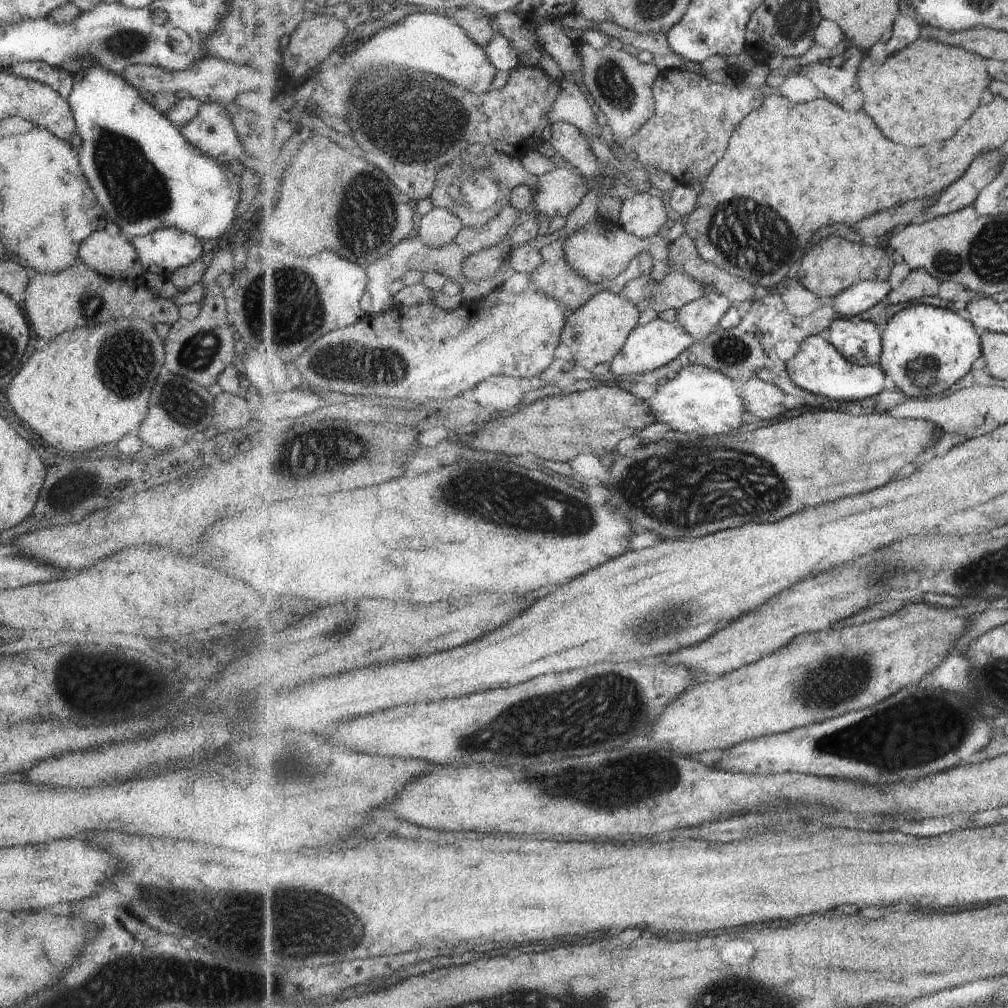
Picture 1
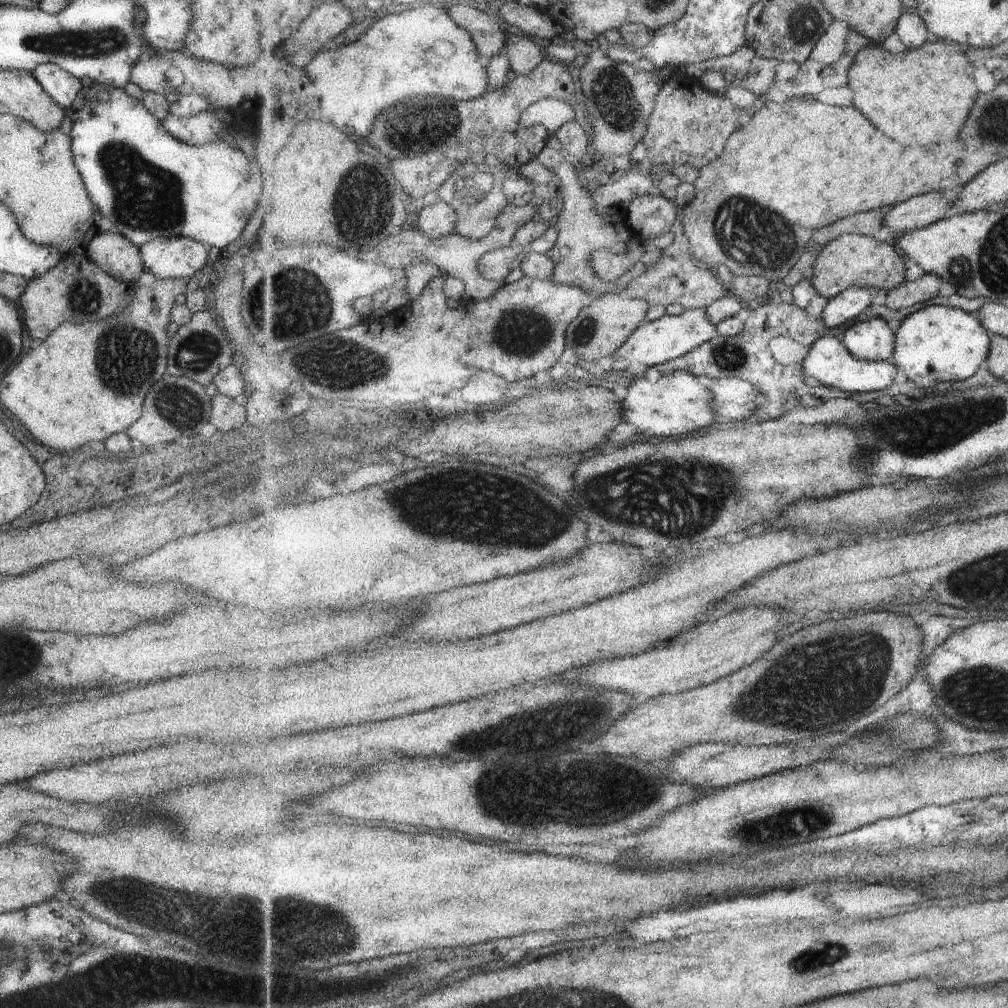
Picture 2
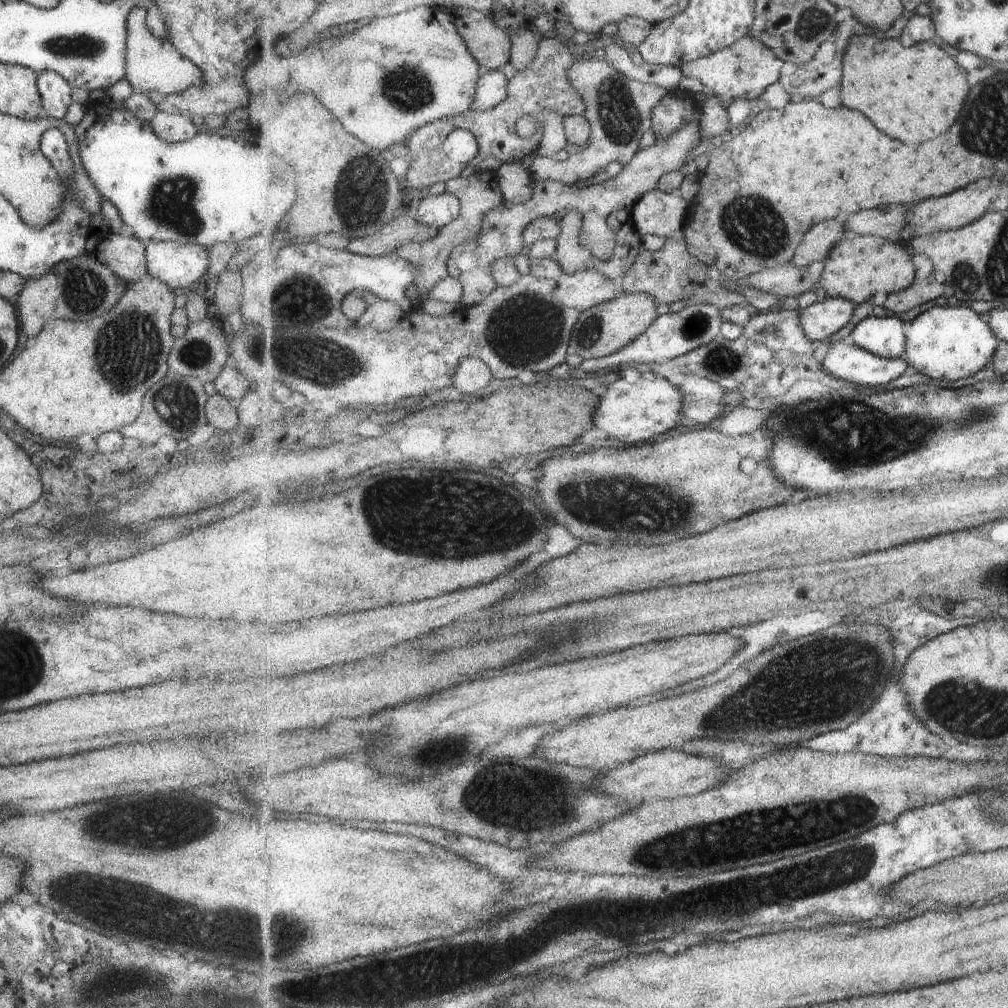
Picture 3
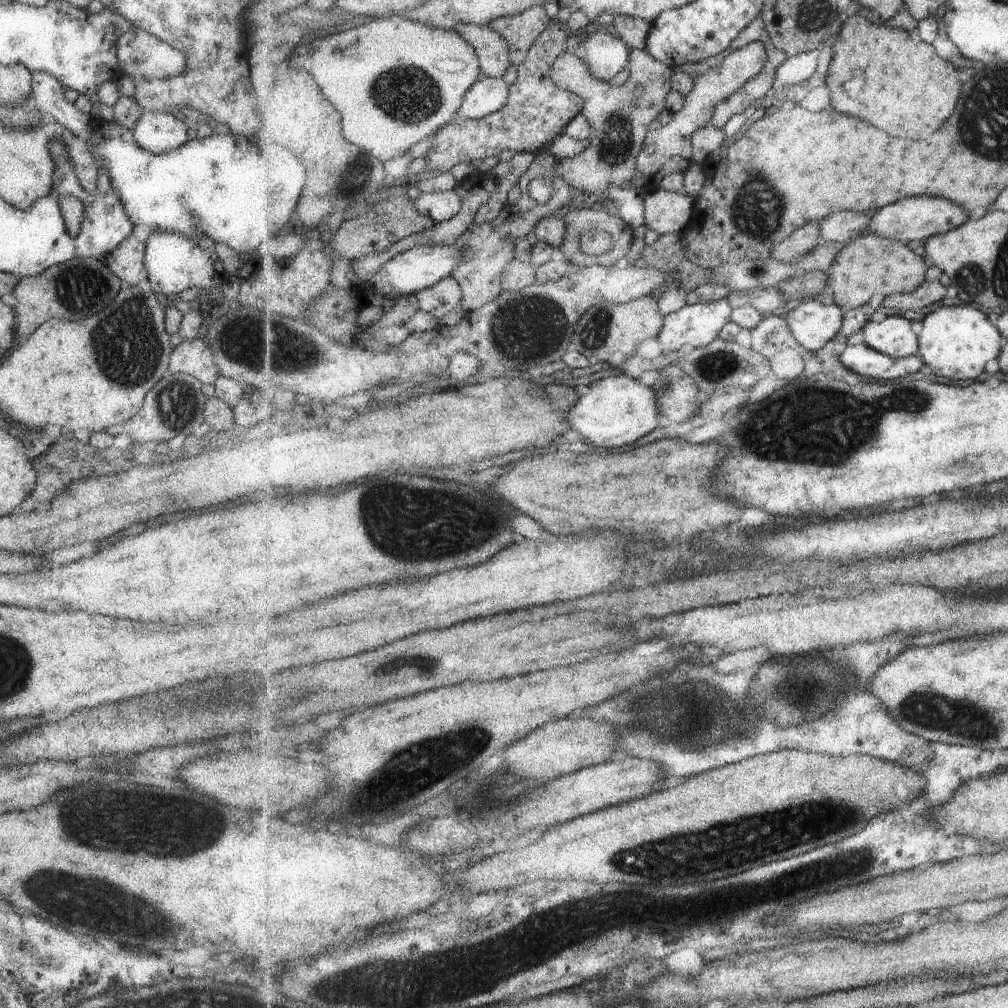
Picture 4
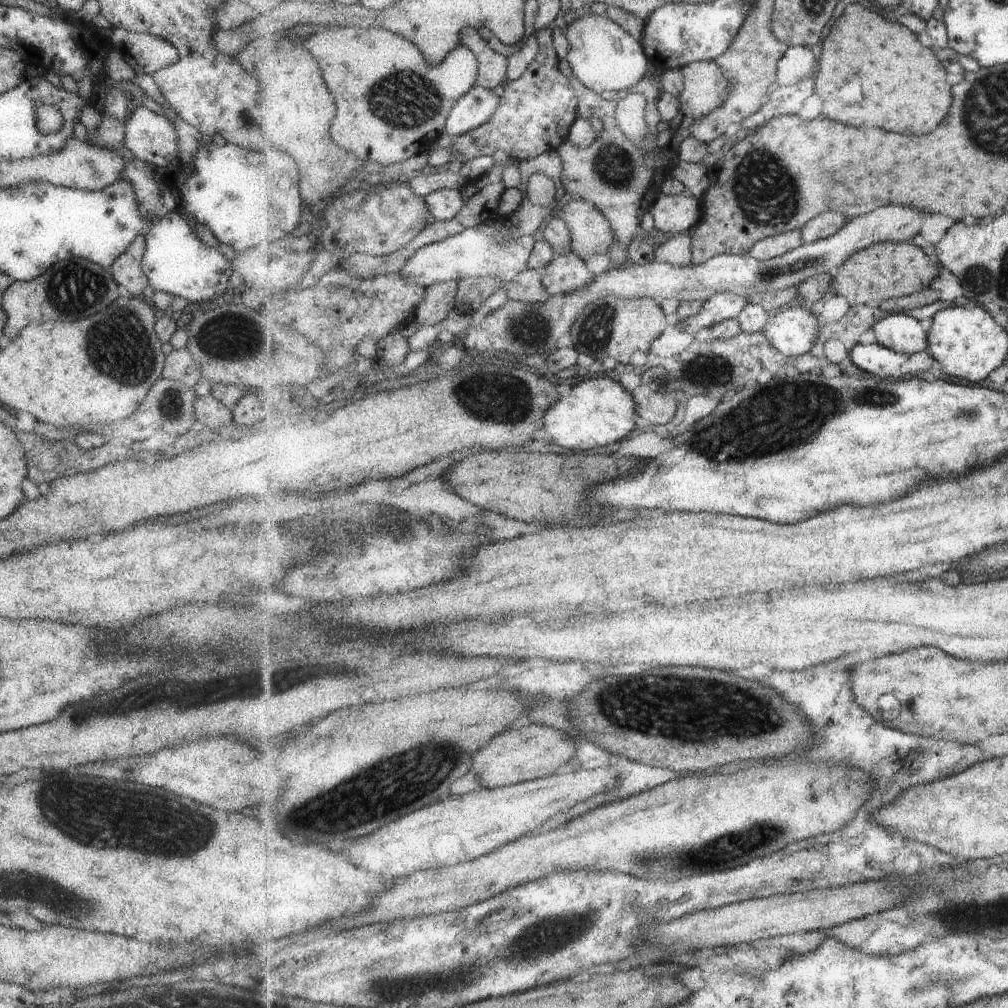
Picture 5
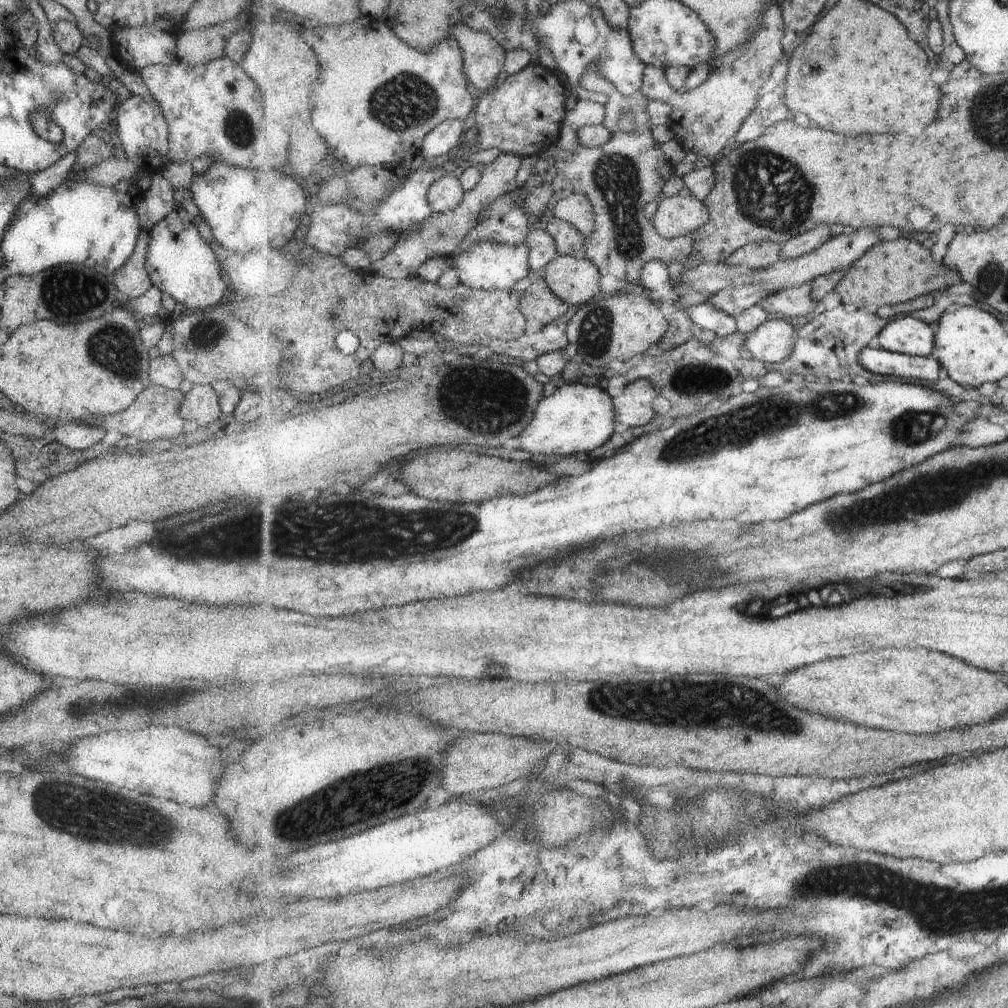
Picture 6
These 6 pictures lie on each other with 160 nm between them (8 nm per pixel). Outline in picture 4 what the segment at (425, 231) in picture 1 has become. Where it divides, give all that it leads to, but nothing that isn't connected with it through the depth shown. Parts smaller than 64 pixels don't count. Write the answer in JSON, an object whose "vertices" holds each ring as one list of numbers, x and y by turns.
{"vertices":[[454,192,415,193,417,210,429,216,435,223,443,223,459,215,462,199]]}

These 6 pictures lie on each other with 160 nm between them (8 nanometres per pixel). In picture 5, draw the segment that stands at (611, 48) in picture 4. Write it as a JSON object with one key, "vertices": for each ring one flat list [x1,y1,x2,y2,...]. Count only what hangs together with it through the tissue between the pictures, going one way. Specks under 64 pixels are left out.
{"vertices":[[582,16,568,25,565,36,570,47,567,60,573,72,597,94,607,91,619,96,630,92,631,88,644,78,650,67,650,60,640,41,625,32,625,29,609,16]]}

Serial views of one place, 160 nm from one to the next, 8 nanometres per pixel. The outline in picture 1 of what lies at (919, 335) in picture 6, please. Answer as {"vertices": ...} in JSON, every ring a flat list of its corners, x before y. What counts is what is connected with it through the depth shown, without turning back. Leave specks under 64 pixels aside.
{"vertices":[[833,315,830,325,821,332,821,336,827,339,847,359,858,365,879,365,883,350,883,332,873,321,864,321,853,317,841,317]]}

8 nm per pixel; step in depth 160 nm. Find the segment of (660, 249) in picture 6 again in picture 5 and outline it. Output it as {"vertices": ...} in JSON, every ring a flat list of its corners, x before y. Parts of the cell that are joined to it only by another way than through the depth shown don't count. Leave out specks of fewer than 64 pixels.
{"vertices":[[567,59,560,61,560,69,569,79,579,97,579,116,586,119,597,117,603,121,604,126,602,134,591,146,583,148,567,140,557,149,564,164,561,180,562,186,565,188,565,192,569,193,573,198,581,197,596,205,604,213,604,216,609,219,616,234,616,244,608,253,611,258,610,266,615,266,615,264,615,267,629,265,631,260,629,260,628,250,631,248,631,241,634,239,634,236,641,235,643,238,646,238,654,246,655,250,659,245,666,243,670,238,674,237,674,235,661,232,657,228,652,233,648,233,642,227,642,218,653,205,653,202,647,200,645,196,647,196,649,188,653,186,653,178,655,178,654,166,651,166,649,162,655,158,653,148,657,147,657,138,659,138,657,124,662,120,658,102,664,91,661,86,664,71,650,64,644,78,630,90,646,96,645,115,650,132,648,133,648,140,642,143,640,147,619,126,616,108,618,107,618,102,622,99,622,95,613,98,613,100,605,100,603,96,597,94,576,77]]}

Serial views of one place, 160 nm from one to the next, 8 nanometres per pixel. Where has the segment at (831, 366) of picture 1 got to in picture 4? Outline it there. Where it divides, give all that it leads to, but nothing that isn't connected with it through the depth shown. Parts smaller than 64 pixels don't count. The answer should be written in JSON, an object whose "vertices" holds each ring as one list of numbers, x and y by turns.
{"vertices":[[864,342,849,345,840,355,839,360,847,370,875,380,897,381,915,374,923,368,923,359,917,354,912,357,896,359,883,354]]}

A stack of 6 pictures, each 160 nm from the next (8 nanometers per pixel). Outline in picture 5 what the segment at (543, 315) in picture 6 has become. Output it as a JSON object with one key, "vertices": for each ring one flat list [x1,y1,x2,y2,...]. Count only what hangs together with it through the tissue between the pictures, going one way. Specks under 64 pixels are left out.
{"vertices":[[528,268,514,281,506,286,507,298,526,303,546,302,551,297,545,283,542,281,541,271]]}

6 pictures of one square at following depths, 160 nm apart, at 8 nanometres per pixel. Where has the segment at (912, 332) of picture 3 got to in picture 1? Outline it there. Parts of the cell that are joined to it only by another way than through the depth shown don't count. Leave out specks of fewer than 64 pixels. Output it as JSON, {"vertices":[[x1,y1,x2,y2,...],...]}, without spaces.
{"vertices":[[917,304,901,309,883,330,879,365,910,398,935,398,967,376,982,355,980,330,953,309]]}

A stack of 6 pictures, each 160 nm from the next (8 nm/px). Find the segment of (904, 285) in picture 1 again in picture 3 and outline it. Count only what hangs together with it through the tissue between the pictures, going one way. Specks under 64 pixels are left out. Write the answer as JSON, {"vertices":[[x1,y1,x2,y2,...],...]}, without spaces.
{"vertices":[[938,274,924,279,916,278,908,289,887,296,884,307,897,316,943,296,944,292,942,278]]}

